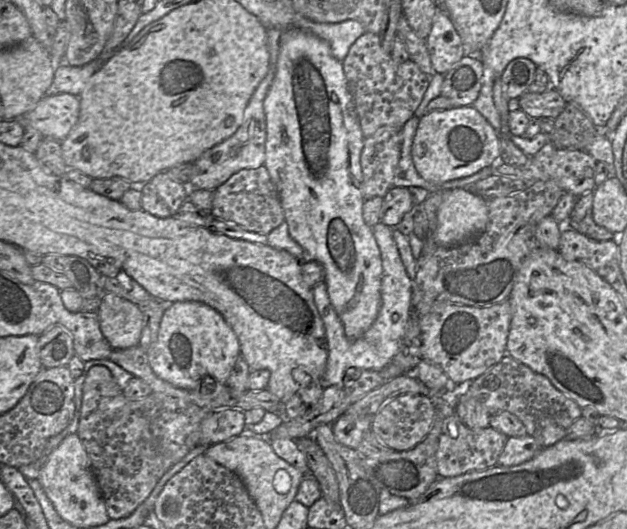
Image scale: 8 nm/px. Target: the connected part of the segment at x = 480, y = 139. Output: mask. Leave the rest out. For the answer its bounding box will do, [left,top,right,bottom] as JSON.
[411,105,500,184]

